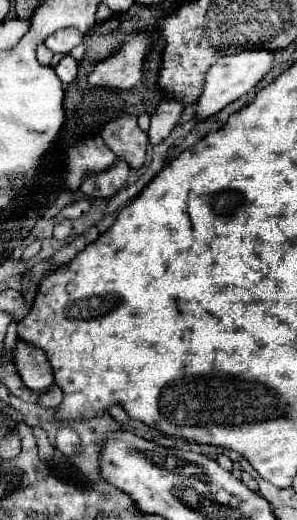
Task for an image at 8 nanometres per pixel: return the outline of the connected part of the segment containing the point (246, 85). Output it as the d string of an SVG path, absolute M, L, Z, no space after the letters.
M243 51L243 53L235 53L235 55L221 57L215 65L211 65L211 69L205 75L203 91L201 91L199 99L197 99L195 117L199 121L203 121L203 119L219 113L221 109L225 109L229 103L233 103L239 97L243 97L269 71L269 67L273 65L273 59L275 59L275 53L273 51Z

